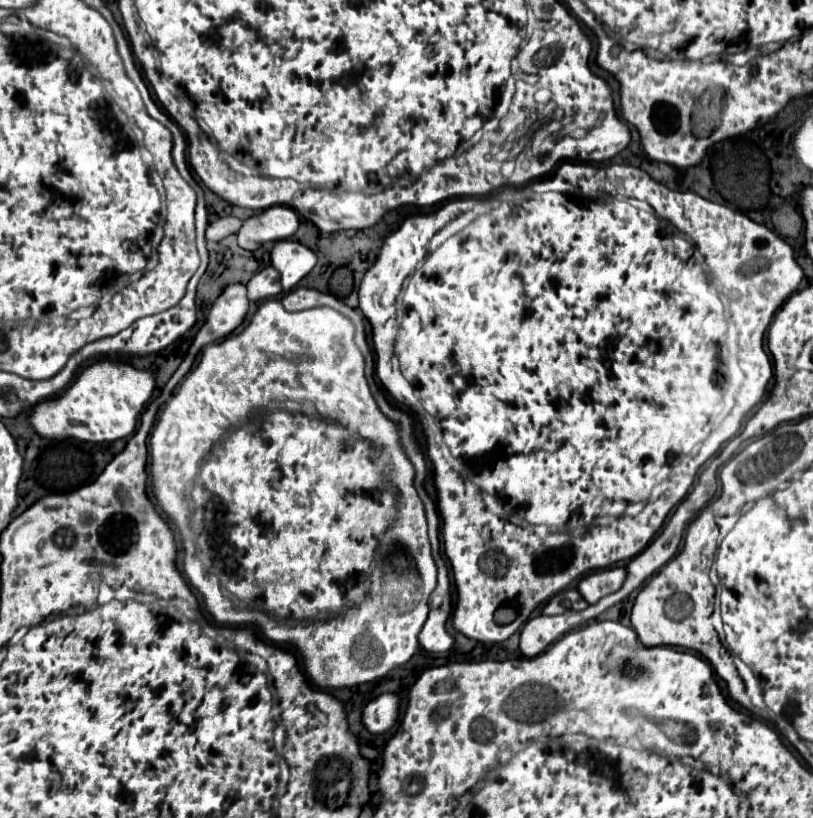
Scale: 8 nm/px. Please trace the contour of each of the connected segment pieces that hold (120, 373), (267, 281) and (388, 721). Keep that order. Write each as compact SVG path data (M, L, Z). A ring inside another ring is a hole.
M99 361L85 367L61 395L45 399L33 407L27 421L37 435L49 441L77 439L81 443L105 443L129 437L153 395L157 373L137 369L121 361Z
M265 267L247 283L249 301L265 301L271 297L279 297L283 293L279 273L273 267Z
M383 693L367 703L363 709L363 723L371 733L387 733L399 721L401 713L401 695Z

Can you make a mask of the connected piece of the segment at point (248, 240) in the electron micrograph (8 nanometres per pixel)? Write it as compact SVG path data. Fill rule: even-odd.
M269 207L253 217L249 217L241 231L237 233L237 241L243 249L257 249L267 241L283 241L297 233L299 217L291 207Z

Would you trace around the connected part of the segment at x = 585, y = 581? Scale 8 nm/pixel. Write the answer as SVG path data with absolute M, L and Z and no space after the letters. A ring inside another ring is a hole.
M613 567L613 569L605 569L605 571L595 571L585 575L577 589L581 591L583 599L587 599L587 603L597 603L601 597L615 593L623 587L625 579L627 579L627 569L625 567Z

